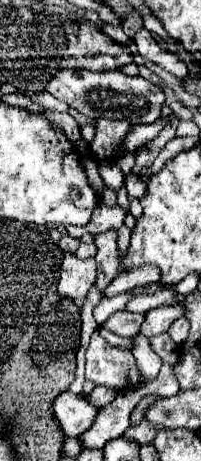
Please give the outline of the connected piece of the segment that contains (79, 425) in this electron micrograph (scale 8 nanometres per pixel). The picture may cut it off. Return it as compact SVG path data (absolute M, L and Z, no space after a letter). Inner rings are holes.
M65 391L53 401L53 415L57 417L57 423L65 437L77 437L91 427L97 415L97 407L87 403L83 395Z

